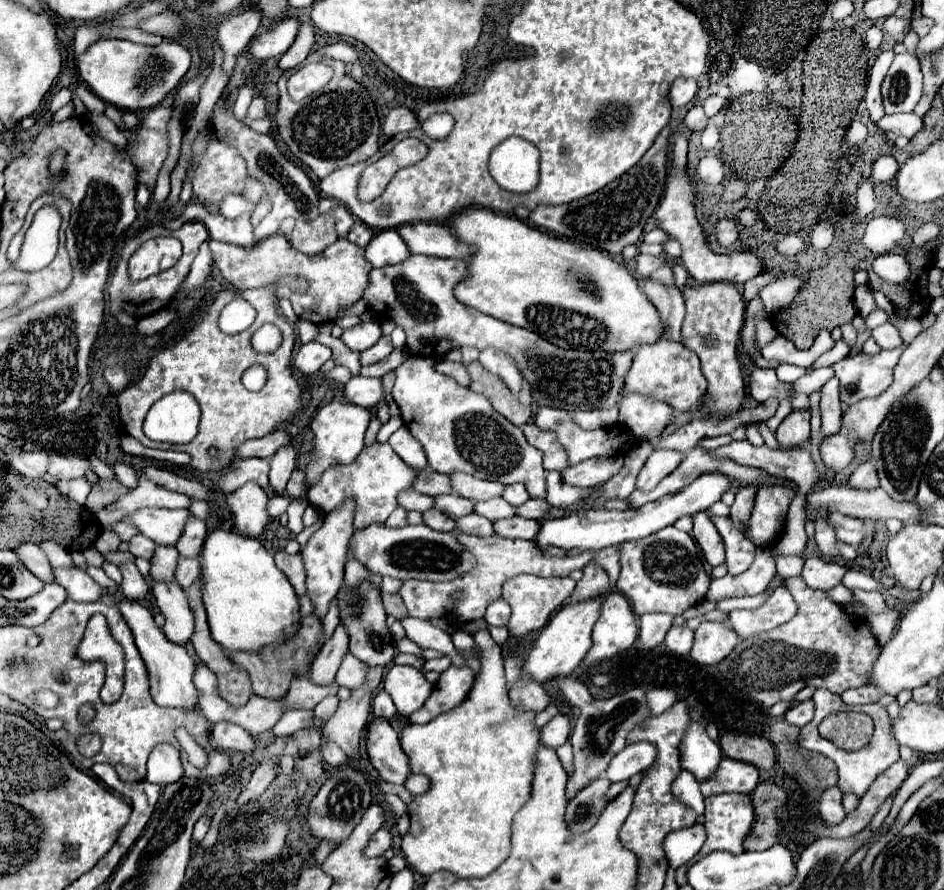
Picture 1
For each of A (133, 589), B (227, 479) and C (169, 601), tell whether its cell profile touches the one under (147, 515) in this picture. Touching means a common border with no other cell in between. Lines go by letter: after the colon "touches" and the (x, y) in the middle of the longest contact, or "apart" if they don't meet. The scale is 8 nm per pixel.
A: apart
B: apart
C: apart

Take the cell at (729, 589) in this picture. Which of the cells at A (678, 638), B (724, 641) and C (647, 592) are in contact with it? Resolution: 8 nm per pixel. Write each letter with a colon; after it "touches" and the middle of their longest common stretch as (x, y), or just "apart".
A: apart
B: apart
C: touches (708, 588)

